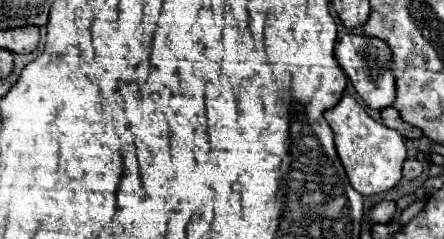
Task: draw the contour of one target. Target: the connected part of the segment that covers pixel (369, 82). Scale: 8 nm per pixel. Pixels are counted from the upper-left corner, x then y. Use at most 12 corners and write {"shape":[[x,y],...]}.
{"shape":[[346,34],[336,60],[366,102],[392,106],[396,80],[384,40]]}

